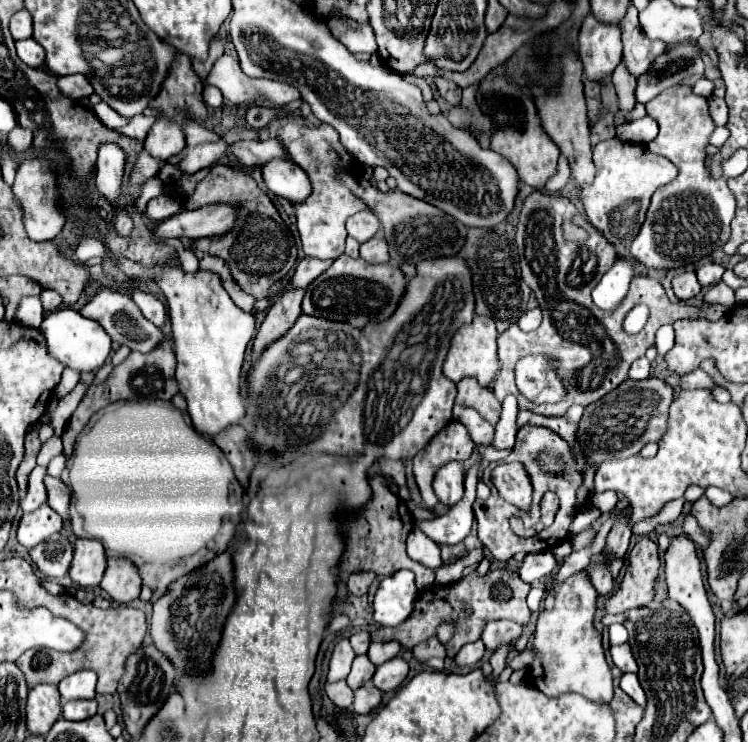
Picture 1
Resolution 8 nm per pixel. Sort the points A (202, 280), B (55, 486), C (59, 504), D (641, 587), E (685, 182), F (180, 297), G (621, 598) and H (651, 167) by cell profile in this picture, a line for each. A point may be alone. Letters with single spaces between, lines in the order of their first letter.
A F
B C
D G
E
H

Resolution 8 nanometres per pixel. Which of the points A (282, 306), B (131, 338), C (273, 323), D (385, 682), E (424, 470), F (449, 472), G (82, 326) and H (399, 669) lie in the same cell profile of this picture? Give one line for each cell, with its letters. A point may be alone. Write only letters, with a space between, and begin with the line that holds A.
A C
B
D H
E
F
G

